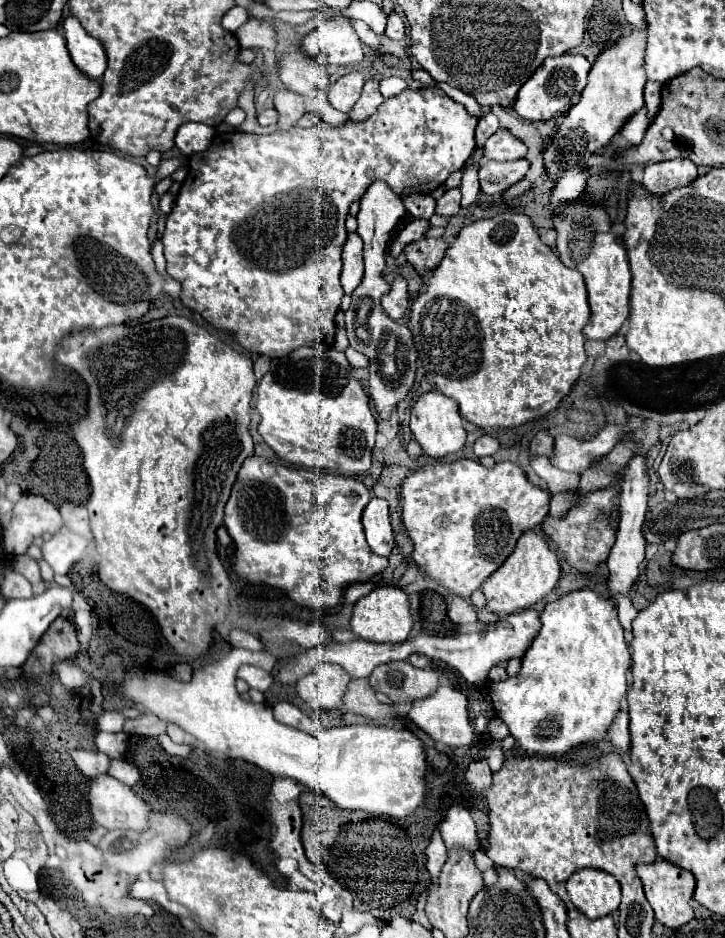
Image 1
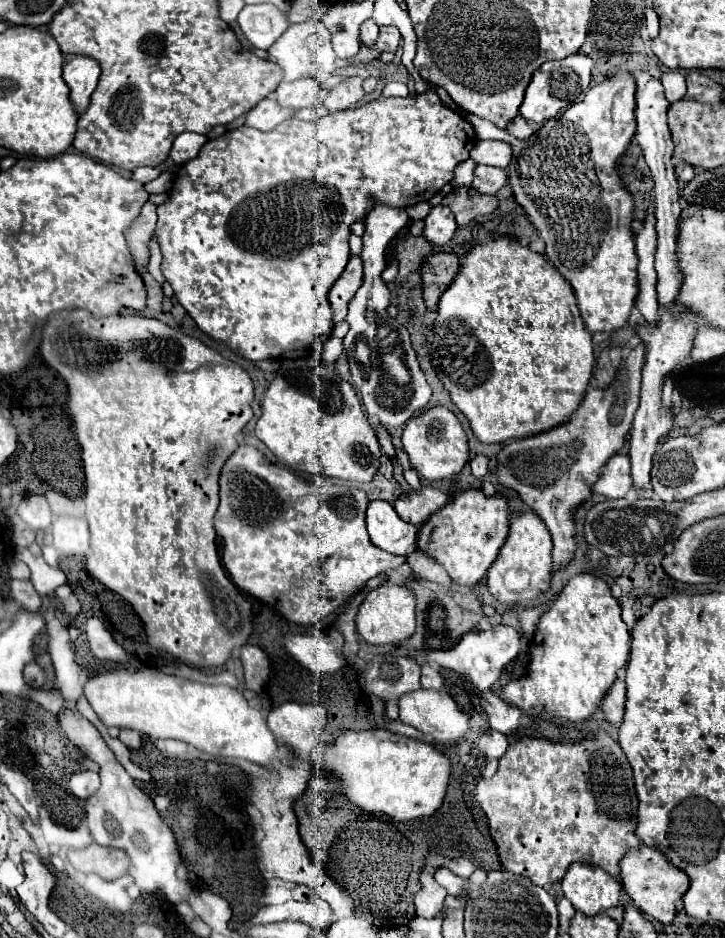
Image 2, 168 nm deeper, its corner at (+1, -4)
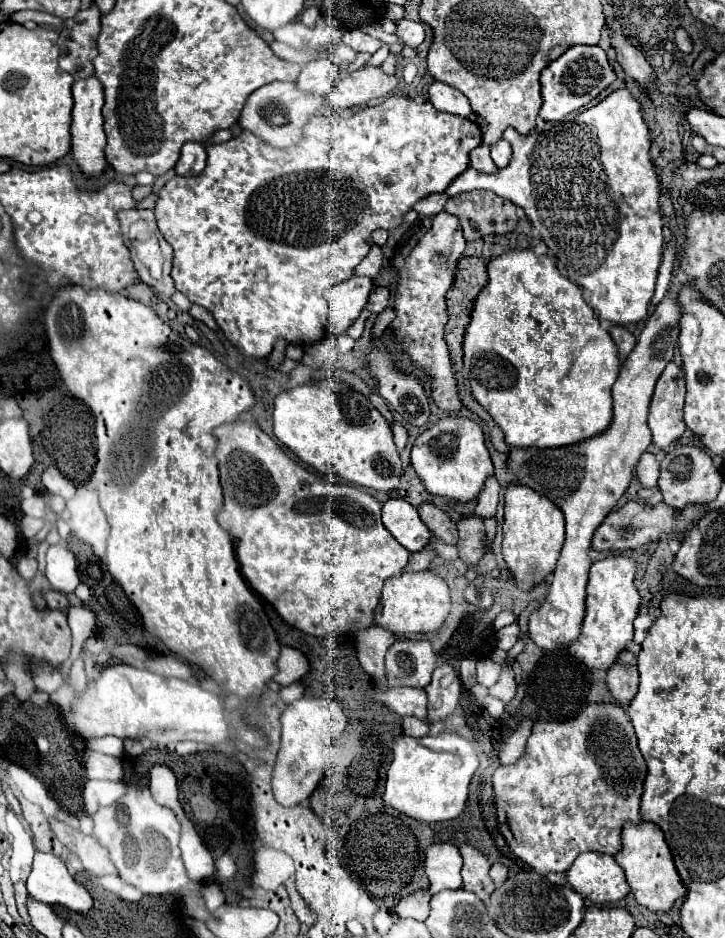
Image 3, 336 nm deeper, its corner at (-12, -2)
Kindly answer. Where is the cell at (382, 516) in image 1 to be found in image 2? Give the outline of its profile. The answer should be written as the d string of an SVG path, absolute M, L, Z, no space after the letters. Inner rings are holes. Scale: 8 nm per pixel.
M372 501L366 511L370 541L394 555L410 555L418 549L418 529L398 517L388 501Z

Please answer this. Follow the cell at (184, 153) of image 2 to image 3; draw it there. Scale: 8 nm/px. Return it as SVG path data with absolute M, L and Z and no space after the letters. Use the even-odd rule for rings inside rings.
M191 141L185 143L181 149L181 159L175 165L177 175L199 175L205 169L205 161L207 161L207 151L205 151L205 143L203 141Z

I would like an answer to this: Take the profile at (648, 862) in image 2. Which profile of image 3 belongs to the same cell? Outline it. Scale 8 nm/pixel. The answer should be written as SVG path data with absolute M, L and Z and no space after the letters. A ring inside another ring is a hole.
M653 823L623 827L623 849L615 855L615 861L623 867L637 903L651 911L669 911L677 899L687 895L687 887L683 887L683 881L675 869L673 855L665 843L663 831Z

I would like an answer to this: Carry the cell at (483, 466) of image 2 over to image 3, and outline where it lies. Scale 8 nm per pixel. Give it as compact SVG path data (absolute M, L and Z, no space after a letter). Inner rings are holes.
M495 475L487 477L487 483L483 485L483 491L477 497L477 507L475 513L479 517L491 517L497 511L497 503L499 503L499 481Z

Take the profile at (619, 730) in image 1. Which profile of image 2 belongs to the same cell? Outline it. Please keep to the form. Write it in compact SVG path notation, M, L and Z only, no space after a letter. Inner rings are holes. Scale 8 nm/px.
M620 673L618 679L614 681L614 685L606 691L606 695L602 699L602 711L604 711L606 719L610 723L614 723L616 727L622 723L622 717L624 717L624 701L626 701L626 685L624 685L624 677Z

